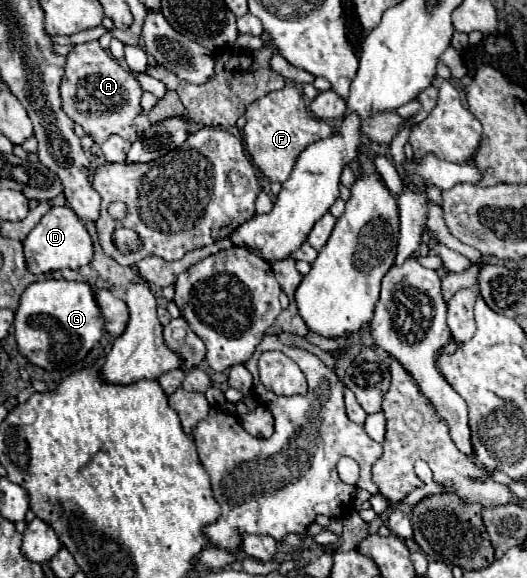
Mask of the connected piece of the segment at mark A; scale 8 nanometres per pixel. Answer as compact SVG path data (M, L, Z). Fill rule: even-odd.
M91 40L91 42L85 42L85 44L79 44L75 46L67 56L65 56L65 76L61 80L61 104L65 108L65 114L77 122L91 138L93 142L97 144L103 144L111 134L117 134L129 142L135 142L139 136L135 134L135 128L133 128L133 120L135 116L141 114L141 106L139 106L139 100L141 100L141 86L139 82L135 80L135 76L125 70L121 64L117 64L101 46L97 40Z

